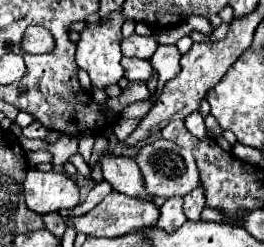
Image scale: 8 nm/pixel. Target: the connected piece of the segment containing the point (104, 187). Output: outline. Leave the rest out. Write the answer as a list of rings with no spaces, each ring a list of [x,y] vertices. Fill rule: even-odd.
[[[99,182],[99,184],[95,184],[95,188],[89,192],[89,196],[87,196],[87,200],[85,200],[83,204],[75,206],[73,210],[61,210],[59,214],[61,214],[61,216],[81,216],[81,214],[93,210],[111,190],[113,190],[113,188],[111,188],[109,182]]]

